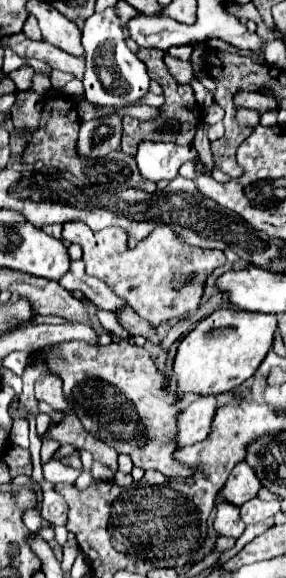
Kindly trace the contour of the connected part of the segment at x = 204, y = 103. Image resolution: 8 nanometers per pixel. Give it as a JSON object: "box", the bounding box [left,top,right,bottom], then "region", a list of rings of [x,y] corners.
{"box":[191,80,214,108],"region":[[[194,80],[191,83],[192,88],[194,88],[194,92],[196,92],[196,102],[202,106],[202,108],[208,108],[214,100],[212,100],[212,92],[208,92],[199,81]]]}

